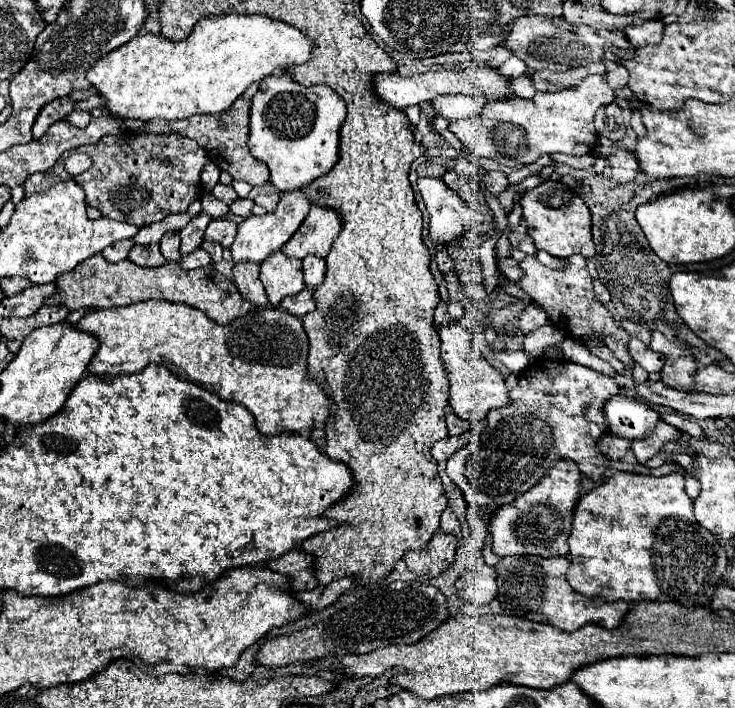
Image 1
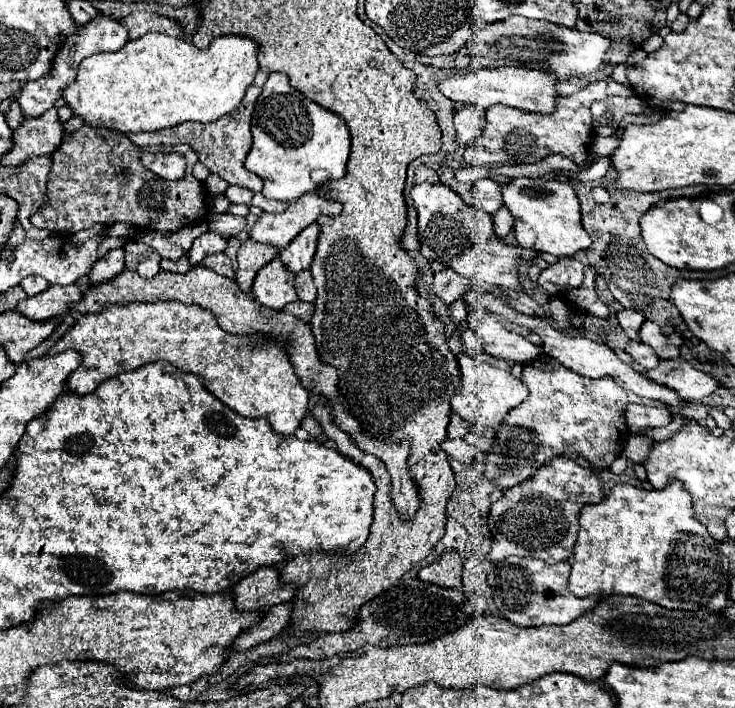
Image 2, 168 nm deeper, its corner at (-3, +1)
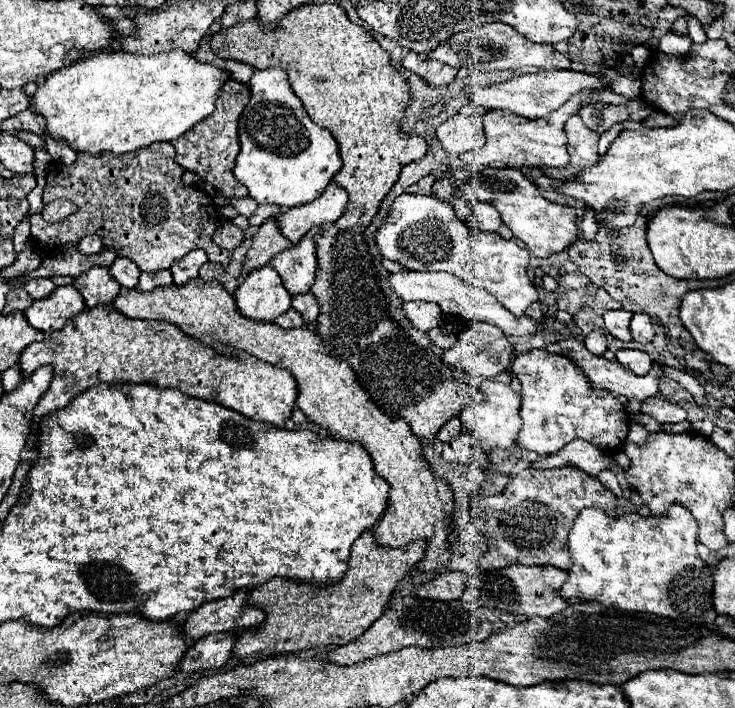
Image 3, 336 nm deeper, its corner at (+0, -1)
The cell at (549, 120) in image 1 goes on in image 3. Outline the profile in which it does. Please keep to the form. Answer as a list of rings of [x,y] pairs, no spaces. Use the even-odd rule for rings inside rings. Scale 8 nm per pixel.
[[[586,90],[574,94],[562,108],[546,118],[530,120],[506,110],[488,110],[484,116],[486,144],[480,152],[466,152],[460,156],[464,164],[470,166],[494,166],[494,168],[538,168],[538,166],[566,166],[570,164],[570,154],[566,150],[564,124],[570,116],[578,114],[584,100],[600,94],[602,90]]]

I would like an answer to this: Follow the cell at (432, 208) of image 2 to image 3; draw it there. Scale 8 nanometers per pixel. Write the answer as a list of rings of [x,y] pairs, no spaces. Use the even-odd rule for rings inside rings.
[[[402,194],[394,200],[386,224],[376,232],[376,242],[384,258],[402,264],[408,270],[450,272],[466,284],[484,288],[496,296],[512,314],[522,316],[538,300],[538,290],[528,278],[530,252],[514,240],[504,240],[498,232],[476,232],[462,222],[454,208],[436,196]]]

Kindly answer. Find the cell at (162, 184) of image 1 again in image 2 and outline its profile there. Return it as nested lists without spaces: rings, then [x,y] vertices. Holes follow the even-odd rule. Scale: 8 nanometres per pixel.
[[[85,128],[73,132],[71,136],[65,138],[65,142],[59,146],[59,150],[55,150],[51,154],[53,166],[51,166],[49,180],[47,180],[49,204],[31,216],[31,224],[35,224],[37,228],[61,232],[61,234],[75,234],[79,230],[87,230],[91,224],[111,226],[117,222],[125,222],[125,224],[133,224],[139,228],[157,230],[161,234],[171,234],[187,224],[199,222],[203,218],[203,212],[207,206],[207,190],[205,190],[203,182],[199,182],[191,174],[191,168],[197,162],[197,154],[187,144],[181,144],[177,148],[167,146],[167,150],[165,150],[165,146],[155,146],[155,148],[157,150],[151,150],[151,148],[147,150],[147,148],[135,146],[129,138],[121,138],[121,142],[101,142],[101,138],[97,138],[97,134],[93,134],[93,130],[85,130]],[[143,152],[179,152],[179,154],[183,154],[187,160],[185,176],[181,180],[159,178],[157,174],[149,172],[141,164]]]

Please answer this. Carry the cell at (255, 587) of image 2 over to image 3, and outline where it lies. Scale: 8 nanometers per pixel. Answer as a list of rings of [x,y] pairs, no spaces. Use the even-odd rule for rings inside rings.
[[[238,590],[228,598],[202,604],[182,624],[192,640],[200,640],[212,632],[232,632],[262,624],[266,614],[260,608],[246,608],[248,590]]]

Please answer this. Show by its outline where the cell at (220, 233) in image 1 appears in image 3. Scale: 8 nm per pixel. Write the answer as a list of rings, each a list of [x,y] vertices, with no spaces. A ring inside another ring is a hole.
[[[200,248],[192,250],[184,258],[176,260],[174,266],[170,268],[172,274],[174,274],[174,284],[184,284],[184,282],[188,282],[192,278],[198,278],[198,270],[200,270],[200,266],[204,262],[208,262],[208,256]]]

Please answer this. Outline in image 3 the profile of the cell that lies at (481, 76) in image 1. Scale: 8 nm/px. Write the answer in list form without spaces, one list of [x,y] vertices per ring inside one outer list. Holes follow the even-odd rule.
[[[548,70],[548,72],[534,72],[534,74],[520,74],[514,76],[506,82],[498,82],[498,84],[490,84],[490,86],[464,86],[464,96],[468,98],[468,102],[476,102],[480,106],[486,108],[502,108],[502,110],[510,110],[518,116],[524,118],[542,118],[548,116],[550,112],[558,110],[566,100],[570,100],[572,94],[584,90],[584,88],[606,88],[608,82],[604,78],[594,78],[590,74],[584,72],[576,72],[576,70]]]

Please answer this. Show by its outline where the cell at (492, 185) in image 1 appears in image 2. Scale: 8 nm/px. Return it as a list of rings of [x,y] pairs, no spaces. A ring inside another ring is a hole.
[[[483,178],[479,182],[475,182],[473,186],[473,198],[475,198],[475,208],[487,214],[495,214],[503,202],[501,202],[501,184]]]

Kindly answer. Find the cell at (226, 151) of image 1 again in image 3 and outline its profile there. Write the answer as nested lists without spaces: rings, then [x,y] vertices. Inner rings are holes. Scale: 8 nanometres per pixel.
[[[228,80],[222,88],[222,94],[218,96],[214,114],[210,114],[206,120],[202,120],[202,124],[196,124],[194,128],[190,128],[190,132],[186,132],[186,136],[180,136],[178,140],[174,140],[178,164],[184,166],[186,170],[194,170],[198,176],[202,176],[208,184],[212,184],[226,198],[248,196],[246,186],[242,186],[242,182],[232,174],[236,156],[240,152],[238,118],[248,102],[250,102],[248,84]]]

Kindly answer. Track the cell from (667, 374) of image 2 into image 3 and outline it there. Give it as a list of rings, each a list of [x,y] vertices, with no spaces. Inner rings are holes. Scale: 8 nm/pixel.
[[[568,338],[568,340],[560,340],[560,342],[554,342],[554,344],[548,344],[546,346],[548,352],[554,352],[554,354],[564,354],[564,356],[570,356],[570,360],[578,362],[578,368],[584,370],[584,374],[590,378],[592,386],[594,388],[604,388],[604,390],[610,390],[614,394],[620,394],[628,400],[628,412],[632,416],[638,416],[640,414],[640,402],[646,400],[646,398],[652,398],[652,396],[658,396],[660,394],[660,382],[662,382],[662,376],[664,376],[664,364],[662,362],[654,362],[650,372],[646,376],[636,376],[634,372],[622,368],[622,364],[618,364],[616,360],[610,362],[602,356],[594,356],[590,354],[584,344],[580,340],[574,340],[574,338]]]

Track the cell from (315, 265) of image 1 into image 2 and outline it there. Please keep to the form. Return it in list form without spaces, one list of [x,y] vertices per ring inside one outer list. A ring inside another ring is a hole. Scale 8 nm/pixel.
[[[309,270],[297,274],[297,278],[295,278],[295,290],[297,290],[297,296],[299,296],[301,302],[315,302],[317,290],[315,290],[315,284],[311,280]]]

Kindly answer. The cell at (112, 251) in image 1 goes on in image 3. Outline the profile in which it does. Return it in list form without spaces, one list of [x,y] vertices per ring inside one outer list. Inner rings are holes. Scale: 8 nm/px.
[[[92,266],[88,272],[80,274],[72,282],[72,286],[78,288],[78,292],[84,296],[88,308],[94,308],[98,304],[110,304],[120,290],[114,276],[110,276],[108,266]]]

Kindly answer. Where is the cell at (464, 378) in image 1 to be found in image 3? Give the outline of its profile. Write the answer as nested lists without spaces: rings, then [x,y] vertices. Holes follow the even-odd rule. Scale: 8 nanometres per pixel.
[[[490,378],[490,380],[482,380],[480,384],[480,392],[484,396],[484,400],[480,404],[474,404],[474,406],[466,406],[462,412],[460,412],[460,422],[462,426],[474,436],[478,438],[480,446],[484,452],[488,452],[490,448],[512,448],[512,444],[516,442],[516,434],[522,426],[520,422],[520,400],[522,396],[518,392],[512,390],[510,384],[506,382],[500,382],[496,378]]]

